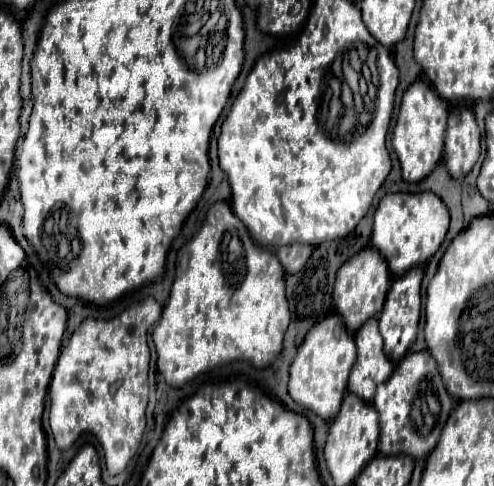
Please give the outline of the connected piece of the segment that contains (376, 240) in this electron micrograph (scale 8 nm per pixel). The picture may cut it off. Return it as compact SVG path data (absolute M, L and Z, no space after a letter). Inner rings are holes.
M432 192L390 193L376 209L370 243L386 259L392 275L400 277L412 267L424 267L428 263L428 259L440 249L448 231L448 223L448 209L438 195Z

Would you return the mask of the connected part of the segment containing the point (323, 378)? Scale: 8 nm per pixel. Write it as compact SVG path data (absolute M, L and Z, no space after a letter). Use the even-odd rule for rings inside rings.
M328 315L308 331L304 343L298 347L298 353L290 365L290 383L288 383L290 397L298 405L314 411L324 421L334 419L346 393L346 383L354 367L354 359L356 347L352 335L346 331L338 315Z

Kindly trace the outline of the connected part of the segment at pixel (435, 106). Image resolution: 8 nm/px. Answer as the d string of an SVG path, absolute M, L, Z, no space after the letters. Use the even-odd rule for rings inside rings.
M418 79L416 83L408 87L408 91L402 97L398 121L392 133L392 149L398 155L404 181L416 183L416 181L426 179L436 167L436 163L440 161L442 151L444 151L446 117L448 117L448 111L446 111L444 101L438 99L436 91L424 79Z

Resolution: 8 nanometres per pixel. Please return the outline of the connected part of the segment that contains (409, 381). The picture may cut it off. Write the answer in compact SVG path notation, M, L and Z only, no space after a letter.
M428 351L408 353L394 369L392 377L378 387L374 397L374 407L380 419L380 443L378 451L382 455L410 455L422 459L434 451L438 445L442 427L454 407L450 395L442 387L438 367Z

